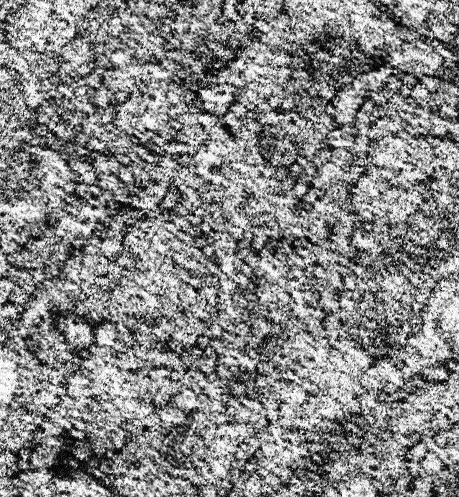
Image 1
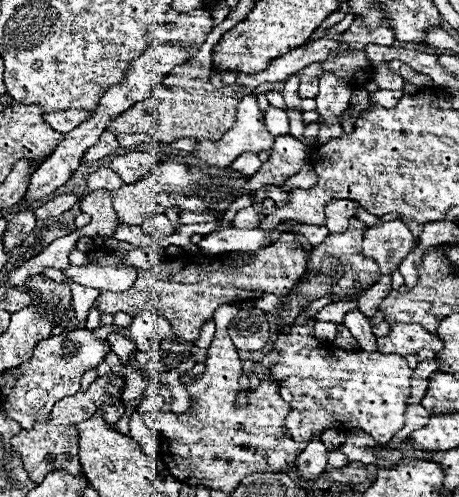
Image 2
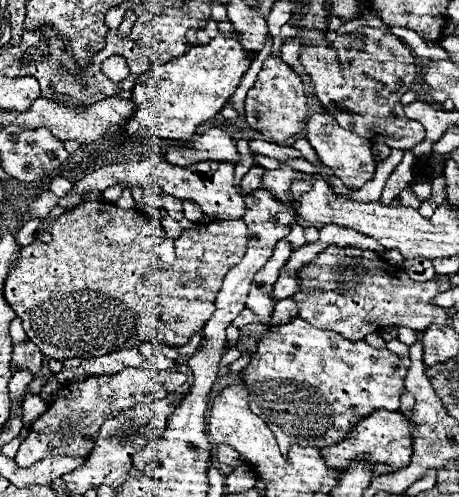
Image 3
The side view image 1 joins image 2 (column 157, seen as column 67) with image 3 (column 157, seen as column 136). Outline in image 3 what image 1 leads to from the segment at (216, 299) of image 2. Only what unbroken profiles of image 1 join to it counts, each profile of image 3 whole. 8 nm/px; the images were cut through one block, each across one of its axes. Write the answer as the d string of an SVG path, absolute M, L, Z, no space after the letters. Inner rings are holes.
M110 202L80 204L76 210L56 218L50 224L50 234L54 236L52 244L34 240L20 248L20 256L8 278L18 278L14 312L22 320L26 336L42 350L44 356L60 362L132 350L148 340L162 342L172 348L186 344L190 336L202 330L206 320L214 314L214 296L220 292L226 272L246 254L248 242L246 224L242 220L220 220L212 224L212 230L184 230L180 246L174 246L172 240L166 240L160 222L150 220L138 208L124 210ZM204 232L208 232L208 240L202 240ZM170 246L174 250L172 258Z

